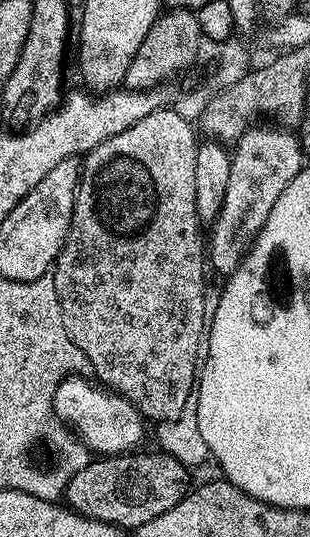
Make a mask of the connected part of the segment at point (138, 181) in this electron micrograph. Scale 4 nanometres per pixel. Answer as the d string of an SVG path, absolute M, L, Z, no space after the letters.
M165 106L142 118L141 121L134 122L129 129L123 130L120 134L114 134L108 141L102 142L87 153L83 157L80 179L77 182L68 240L62 246L50 272L58 294L66 334L70 334L70 342L74 342L78 350L82 350L82 354L88 360L88 368L96 371L95 379L116 395L126 397L140 411L141 416L152 422L178 418L186 404L193 399L194 389L198 384L196 356L200 352L201 335L206 330L206 308L204 312L206 236L205 233L200 233L202 221L198 218L197 207L194 206L194 158L198 147L196 136L198 137L198 132L192 122L182 118L175 107Z

